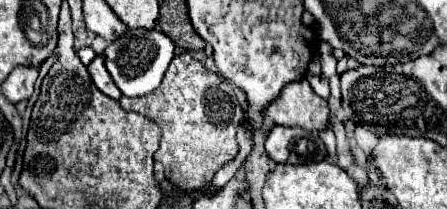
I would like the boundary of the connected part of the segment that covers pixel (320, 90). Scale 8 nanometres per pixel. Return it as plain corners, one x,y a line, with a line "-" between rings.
307,76
307,80
321,98
329,98
329,80
325,76

